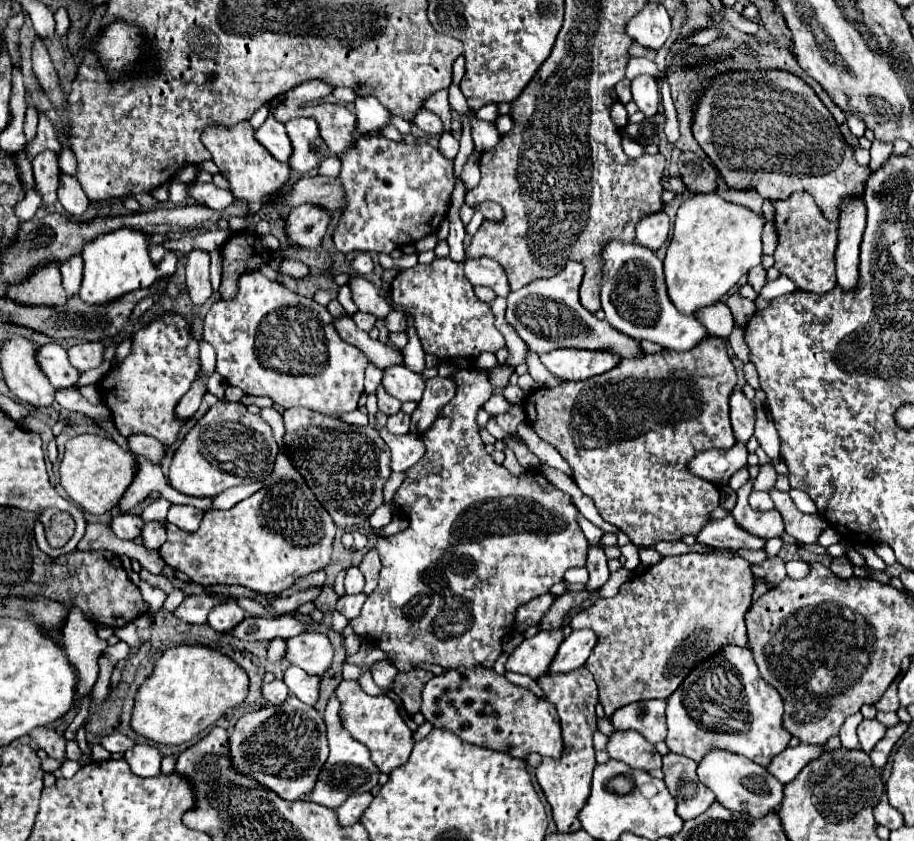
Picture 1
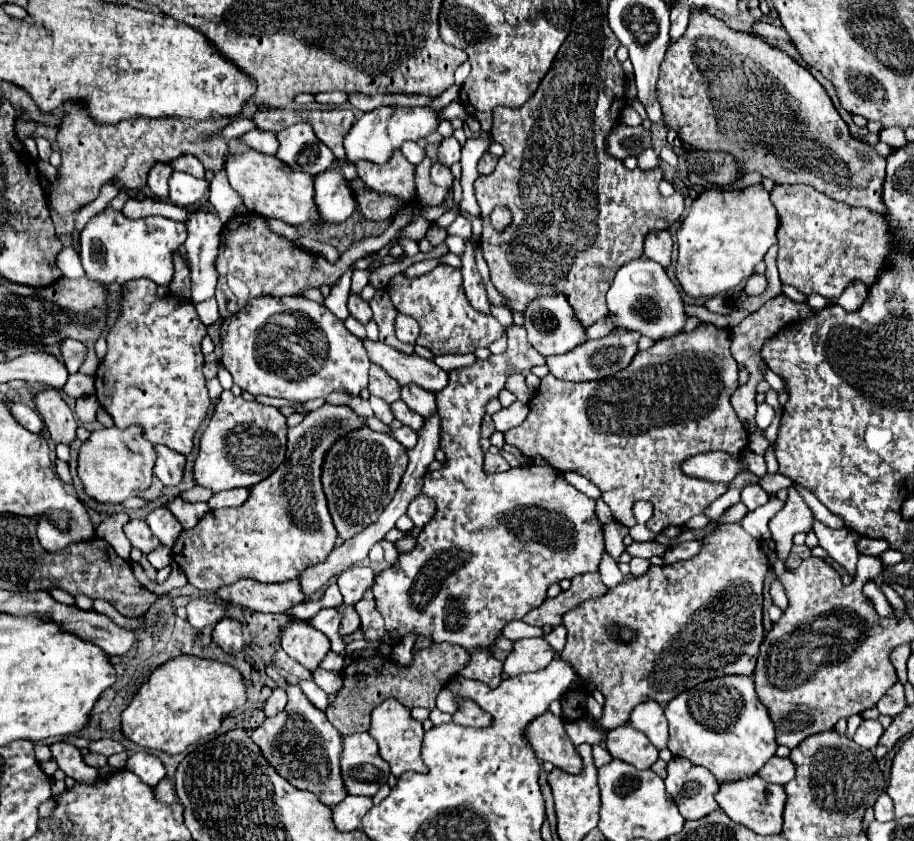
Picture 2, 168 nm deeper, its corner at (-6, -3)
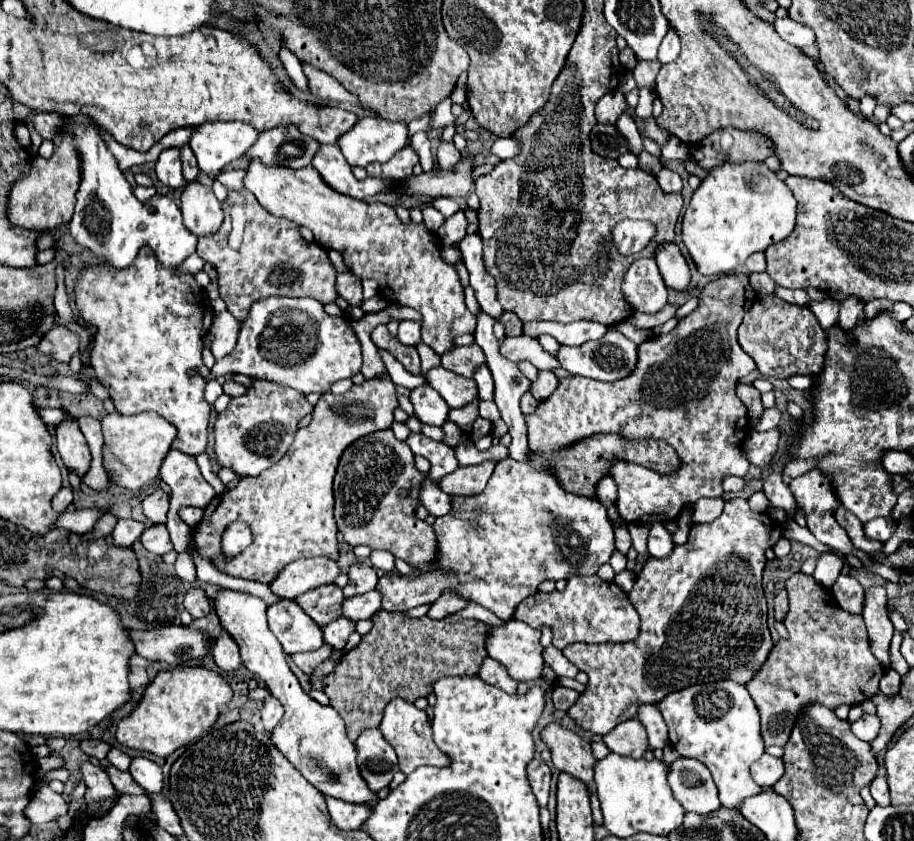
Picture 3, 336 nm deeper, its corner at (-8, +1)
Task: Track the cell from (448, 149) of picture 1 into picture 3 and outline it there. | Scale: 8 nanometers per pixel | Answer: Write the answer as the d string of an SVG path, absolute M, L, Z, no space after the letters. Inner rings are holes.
M442 141L436 153L436 161L440 165L440 169L450 169L454 167L458 161L462 159L462 153L454 147L452 141Z

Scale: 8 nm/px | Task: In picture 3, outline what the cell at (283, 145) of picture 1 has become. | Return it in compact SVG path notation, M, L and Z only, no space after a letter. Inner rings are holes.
M218 121L198 125L188 145L194 151L200 169L206 175L216 175L222 167L244 156L258 141L258 135L260 133L246 123Z

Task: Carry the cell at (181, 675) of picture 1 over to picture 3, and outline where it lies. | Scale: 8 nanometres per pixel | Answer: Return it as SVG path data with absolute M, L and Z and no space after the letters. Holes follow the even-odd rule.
M176 667L160 671L146 687L134 711L118 721L116 739L132 749L148 751L158 757L172 755L178 747L196 742L216 723L220 705L232 701L234 691L228 681L206 667Z

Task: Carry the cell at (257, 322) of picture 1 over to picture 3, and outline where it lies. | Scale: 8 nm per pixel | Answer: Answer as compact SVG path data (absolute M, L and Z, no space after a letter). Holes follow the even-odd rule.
M258 299L248 317L242 321L234 351L216 361L212 367L212 377L238 373L292 387L298 393L308 395L328 393L332 383L358 375L362 369L362 347L350 321L344 315L328 315L324 305L318 301L314 301L314 311L308 309L308 299Z

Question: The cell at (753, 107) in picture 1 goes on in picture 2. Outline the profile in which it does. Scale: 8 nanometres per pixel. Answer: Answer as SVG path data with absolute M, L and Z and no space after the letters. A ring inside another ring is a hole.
M692 9L686 33L666 51L656 91L666 129L678 131L686 145L732 153L740 165L744 165L746 173L758 171L764 177L772 177L776 185L804 183L836 201L868 207L870 211L886 215L882 201L886 157L878 155L864 139L852 137L848 125L812 73L762 37L734 31L706 9Z

